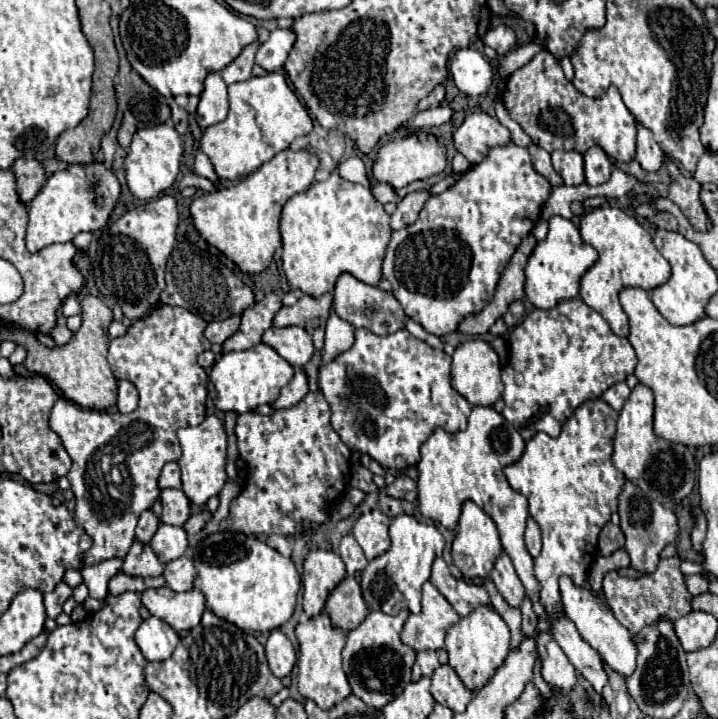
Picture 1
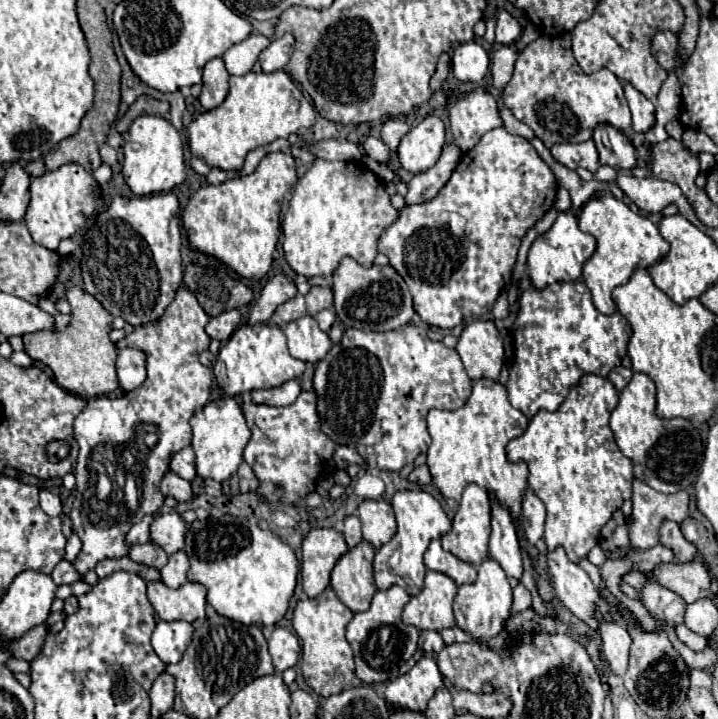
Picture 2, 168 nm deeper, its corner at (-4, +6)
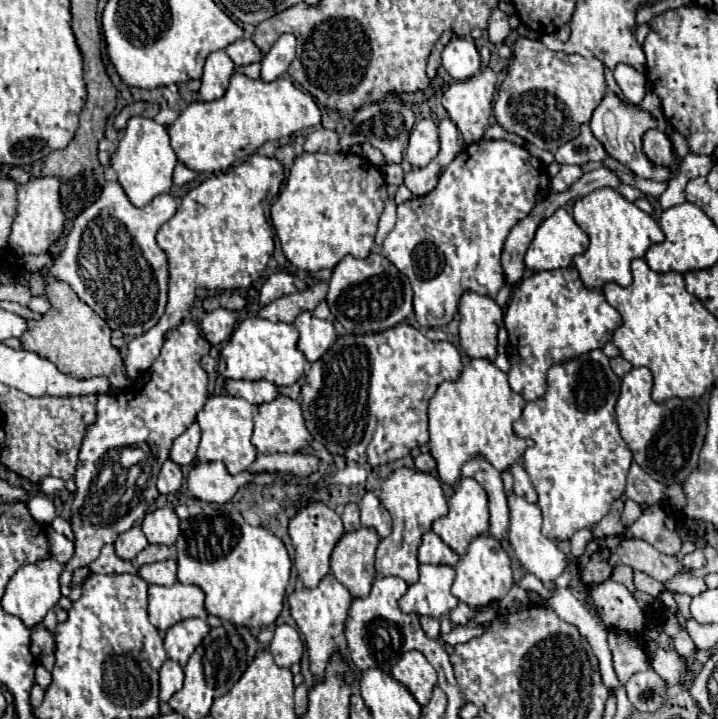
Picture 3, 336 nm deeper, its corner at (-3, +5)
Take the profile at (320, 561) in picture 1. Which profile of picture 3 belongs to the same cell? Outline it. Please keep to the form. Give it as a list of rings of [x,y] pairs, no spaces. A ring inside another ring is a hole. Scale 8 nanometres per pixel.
[[[322,501],[306,503],[290,519],[288,535],[292,539],[294,565],[296,565],[296,571],[298,571],[300,581],[306,587],[316,587],[320,583],[320,579],[330,571],[330,553],[332,553],[334,545],[340,541],[340,537],[344,535],[344,527],[342,527],[340,515],[334,509],[330,509],[328,505],[324,505]]]

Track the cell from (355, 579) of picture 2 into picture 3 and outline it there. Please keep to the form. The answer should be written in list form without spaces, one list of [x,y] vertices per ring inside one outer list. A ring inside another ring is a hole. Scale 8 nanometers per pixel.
[[[368,527],[348,531],[336,543],[330,557],[330,573],[352,593],[352,597],[366,597],[376,577],[374,553],[378,547],[378,533]]]

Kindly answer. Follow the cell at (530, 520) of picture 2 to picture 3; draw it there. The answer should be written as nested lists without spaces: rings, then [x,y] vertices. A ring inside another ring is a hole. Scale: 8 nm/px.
[[[520,461],[510,467],[510,473],[512,473],[512,477],[514,477],[514,493],[520,495],[520,497],[524,497],[528,503],[536,503],[536,501],[538,501],[536,491],[534,491],[532,481],[530,481],[530,477],[528,477],[528,473],[524,471],[524,467],[522,467]]]

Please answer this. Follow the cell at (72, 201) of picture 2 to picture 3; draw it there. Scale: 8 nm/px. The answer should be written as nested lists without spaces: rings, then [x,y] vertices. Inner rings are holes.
[[[56,177],[30,179],[26,185],[18,187],[18,207],[16,207],[16,217],[8,237],[8,249],[14,251],[14,255],[20,257],[24,253],[32,253],[32,255],[48,253],[56,237],[64,231],[66,215],[62,211],[58,189],[60,189],[60,181]]]

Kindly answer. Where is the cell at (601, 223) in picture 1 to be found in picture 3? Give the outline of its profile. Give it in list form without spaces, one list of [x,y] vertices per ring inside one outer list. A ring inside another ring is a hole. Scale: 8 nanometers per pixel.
[[[602,187],[576,199],[572,205],[572,217],[590,239],[588,249],[582,255],[574,257],[574,267],[588,287],[602,289],[606,281],[616,281],[622,287],[630,285],[630,261],[636,257],[644,257],[650,245],[664,241],[664,233],[658,223],[612,187]]]

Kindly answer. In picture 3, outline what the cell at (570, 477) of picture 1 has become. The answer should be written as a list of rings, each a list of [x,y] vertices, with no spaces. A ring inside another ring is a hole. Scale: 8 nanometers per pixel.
[[[602,349],[590,351],[578,359],[550,367],[546,373],[546,395],[542,395],[542,399],[528,401],[522,409],[522,417],[514,423],[514,431],[520,437],[534,441],[534,445],[524,451],[522,463],[538,493],[538,507],[544,517],[542,531],[550,539],[570,539],[578,529],[594,527],[610,511],[612,501],[624,495],[632,451],[626,447],[614,417],[618,395],[620,377],[614,375],[610,359],[602,353]]]

